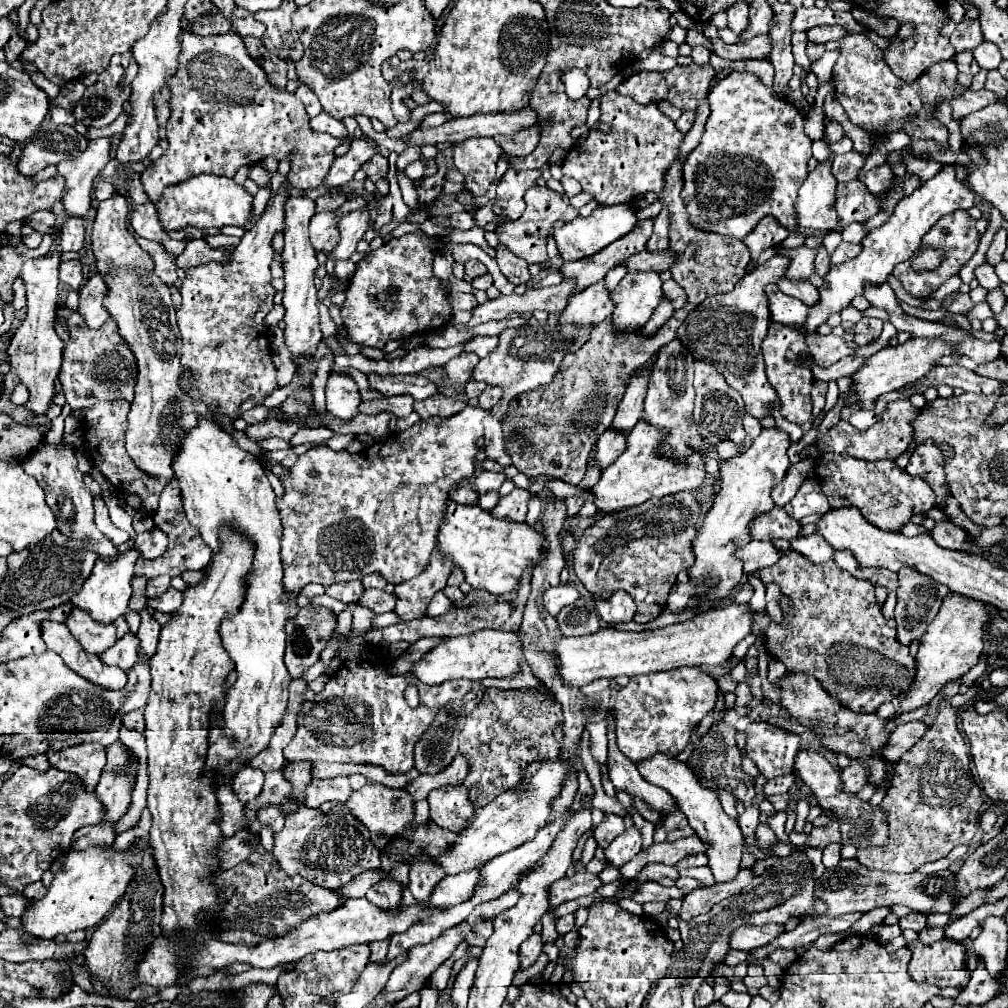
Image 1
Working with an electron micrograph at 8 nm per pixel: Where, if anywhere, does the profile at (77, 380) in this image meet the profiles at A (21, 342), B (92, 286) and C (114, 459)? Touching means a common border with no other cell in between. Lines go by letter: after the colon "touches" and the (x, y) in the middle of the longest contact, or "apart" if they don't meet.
A: touches (61, 360)
B: touches (88, 325)
C: touches (109, 400)

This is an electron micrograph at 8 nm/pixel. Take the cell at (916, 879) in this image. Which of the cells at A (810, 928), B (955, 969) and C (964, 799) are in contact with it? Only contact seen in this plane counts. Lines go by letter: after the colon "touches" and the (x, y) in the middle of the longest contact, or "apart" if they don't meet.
A: touches (842, 915)
B: apart
C: touches (881, 870)

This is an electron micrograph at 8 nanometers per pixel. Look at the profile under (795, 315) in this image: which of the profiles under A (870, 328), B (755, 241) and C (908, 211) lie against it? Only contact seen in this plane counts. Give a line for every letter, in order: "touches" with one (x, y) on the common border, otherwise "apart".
A: apart
B: apart
C: touches (805, 318)

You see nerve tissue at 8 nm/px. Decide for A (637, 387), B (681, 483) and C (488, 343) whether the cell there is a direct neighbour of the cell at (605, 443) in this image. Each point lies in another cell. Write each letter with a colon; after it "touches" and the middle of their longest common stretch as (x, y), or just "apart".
A: touches (618, 432)
B: touches (620, 455)
C: apart

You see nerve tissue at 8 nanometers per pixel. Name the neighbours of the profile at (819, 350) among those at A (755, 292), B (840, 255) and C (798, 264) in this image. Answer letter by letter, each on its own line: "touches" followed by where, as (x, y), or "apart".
A: apart
B: apart
C: apart

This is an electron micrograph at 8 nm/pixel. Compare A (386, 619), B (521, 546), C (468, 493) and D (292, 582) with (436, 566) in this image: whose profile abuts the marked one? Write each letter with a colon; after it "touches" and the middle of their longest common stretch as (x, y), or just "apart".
A: touches (398, 615)
B: touches (445, 555)
C: apart
D: touches (423, 568)

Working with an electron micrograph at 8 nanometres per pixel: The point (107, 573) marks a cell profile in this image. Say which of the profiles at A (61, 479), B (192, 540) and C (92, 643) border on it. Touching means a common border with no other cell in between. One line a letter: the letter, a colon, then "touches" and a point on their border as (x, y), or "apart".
A: touches (108, 558)
B: touches (135, 564)
C: touches (93, 617)

